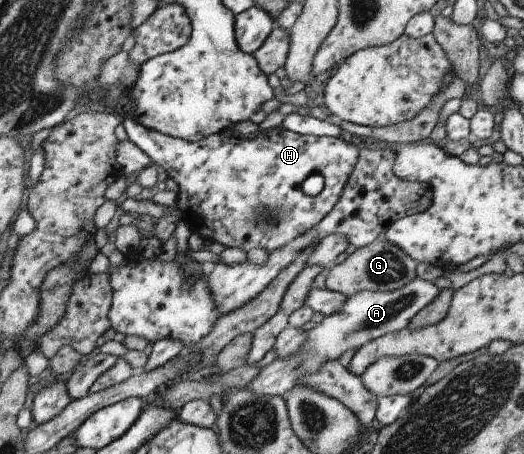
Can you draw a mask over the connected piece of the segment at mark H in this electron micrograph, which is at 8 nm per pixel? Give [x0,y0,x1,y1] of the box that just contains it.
[122,117,358,255]

